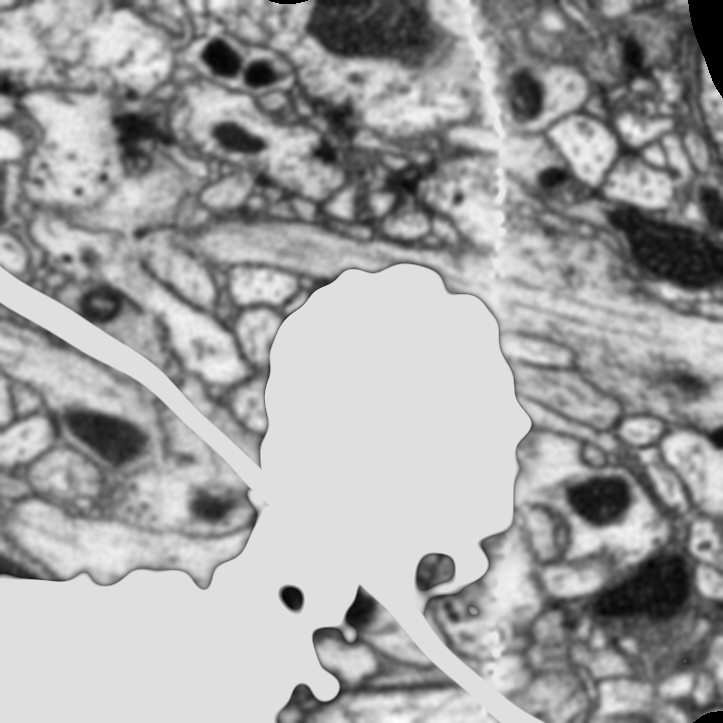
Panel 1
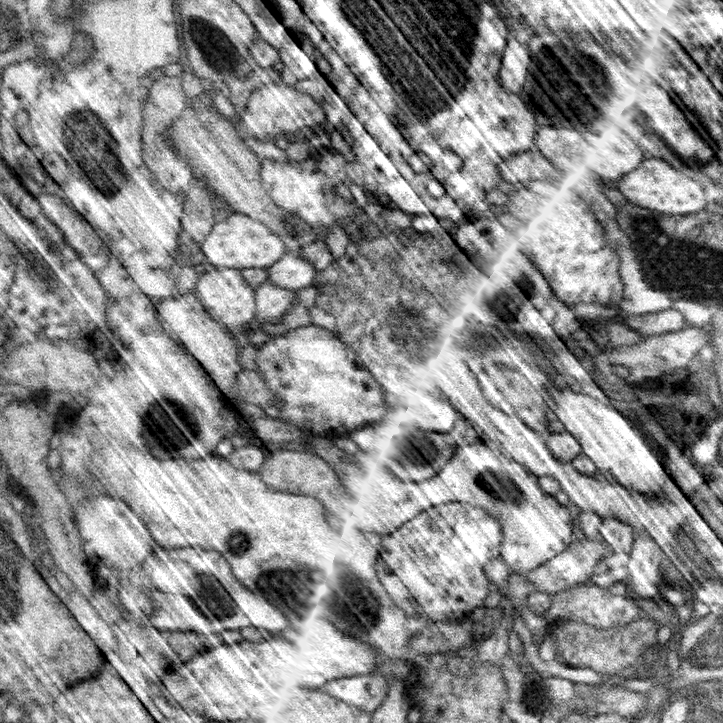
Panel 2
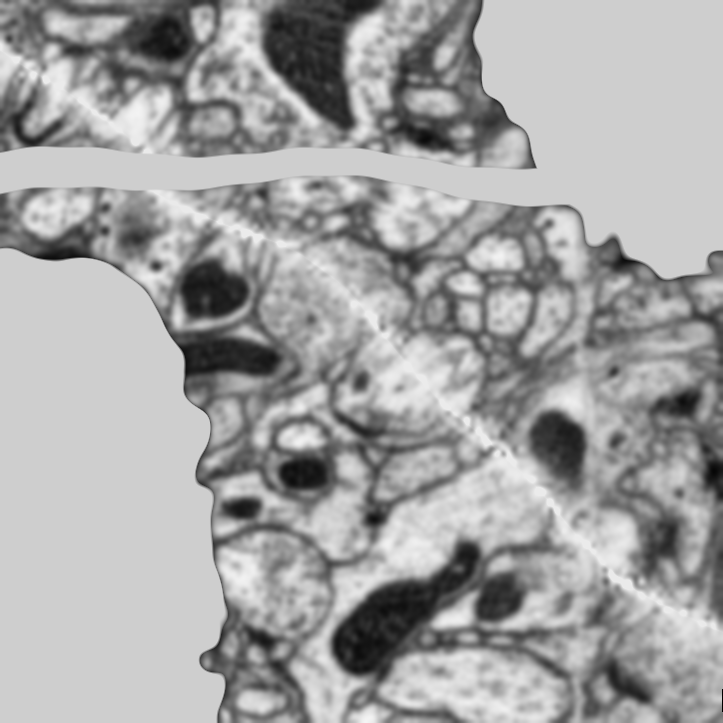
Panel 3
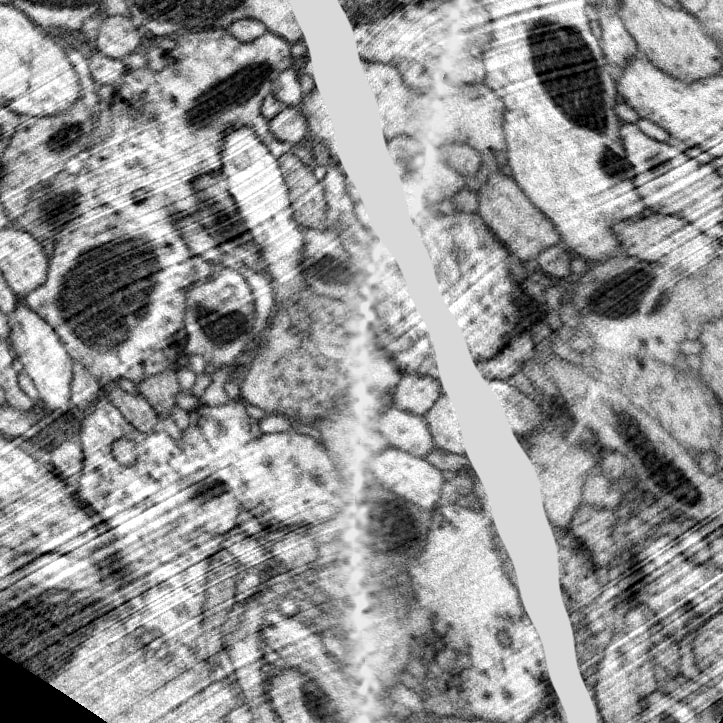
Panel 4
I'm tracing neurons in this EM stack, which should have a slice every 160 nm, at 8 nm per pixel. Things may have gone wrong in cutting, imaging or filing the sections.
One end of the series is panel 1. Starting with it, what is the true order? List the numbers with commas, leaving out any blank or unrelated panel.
1, 2, 3, 4

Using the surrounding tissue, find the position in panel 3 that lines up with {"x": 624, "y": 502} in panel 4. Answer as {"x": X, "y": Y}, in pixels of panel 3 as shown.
{"x": 643, "y": 299}

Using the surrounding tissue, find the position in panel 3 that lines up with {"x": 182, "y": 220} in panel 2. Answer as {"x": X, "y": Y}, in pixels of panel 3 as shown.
{"x": 540, "y": 232}

